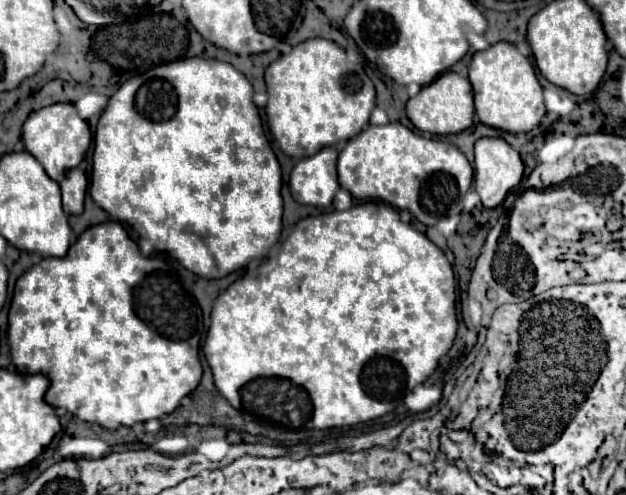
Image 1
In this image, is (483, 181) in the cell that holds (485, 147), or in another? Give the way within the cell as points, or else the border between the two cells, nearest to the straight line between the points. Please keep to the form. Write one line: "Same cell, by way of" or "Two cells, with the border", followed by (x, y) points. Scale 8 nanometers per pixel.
Same cell, by way of (482, 163)

